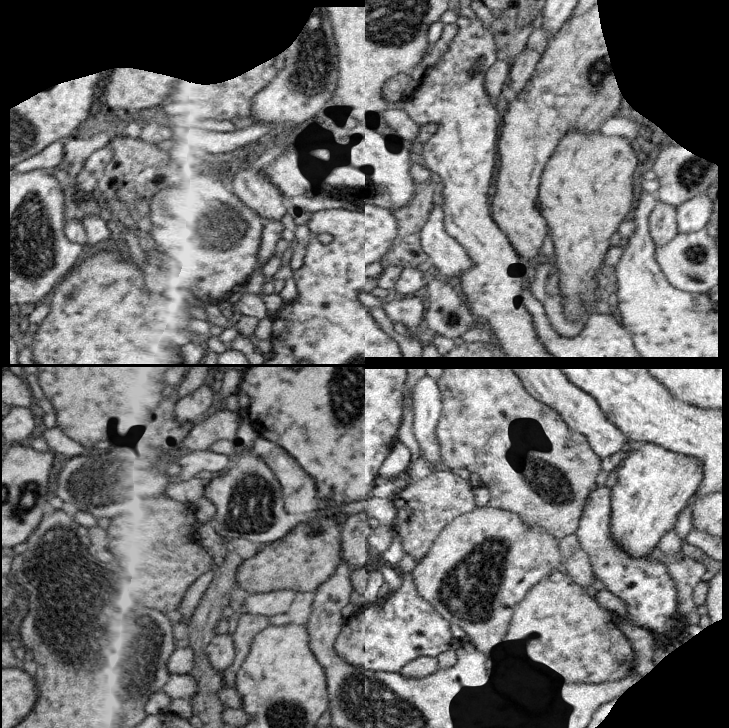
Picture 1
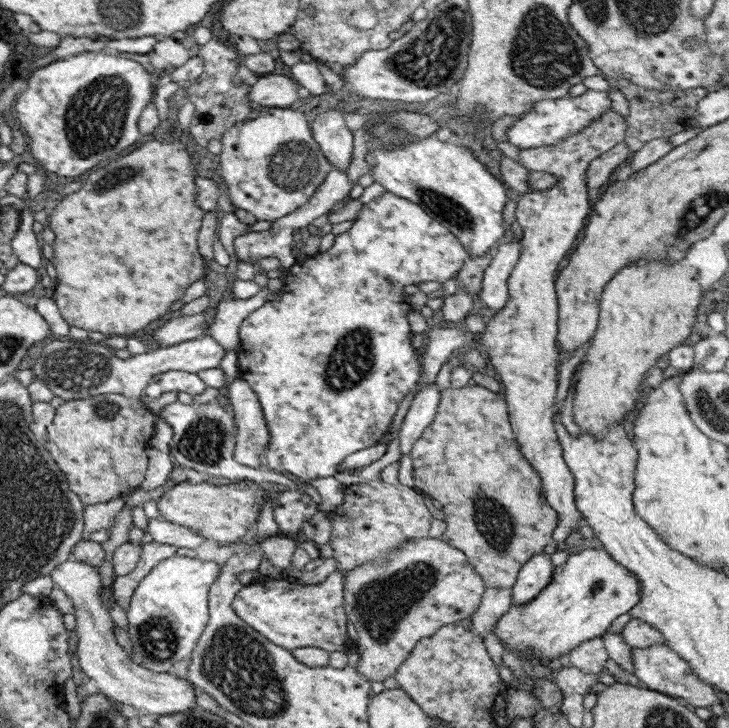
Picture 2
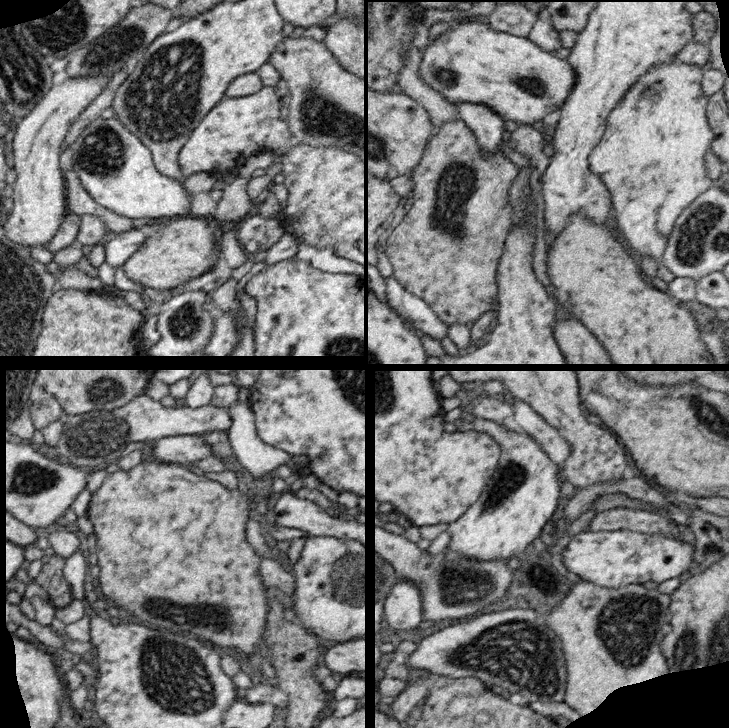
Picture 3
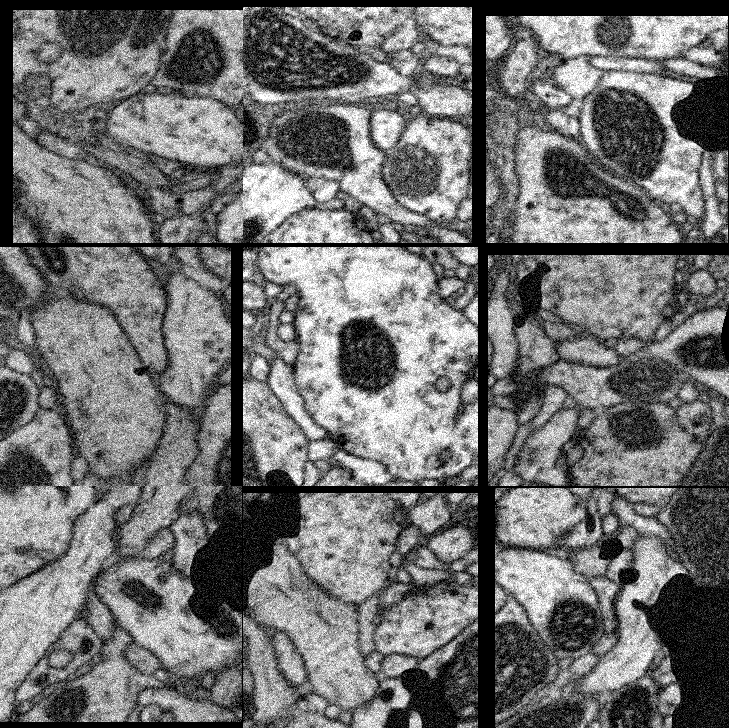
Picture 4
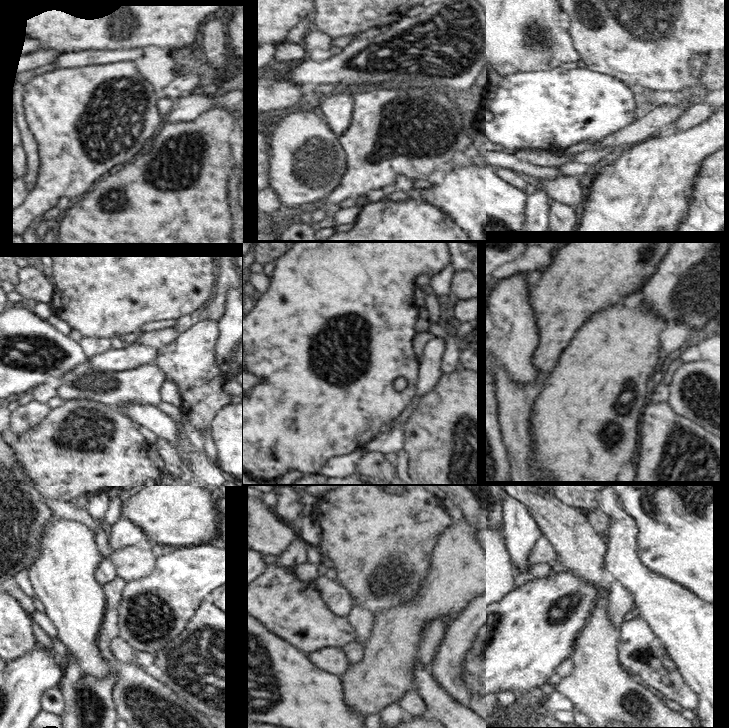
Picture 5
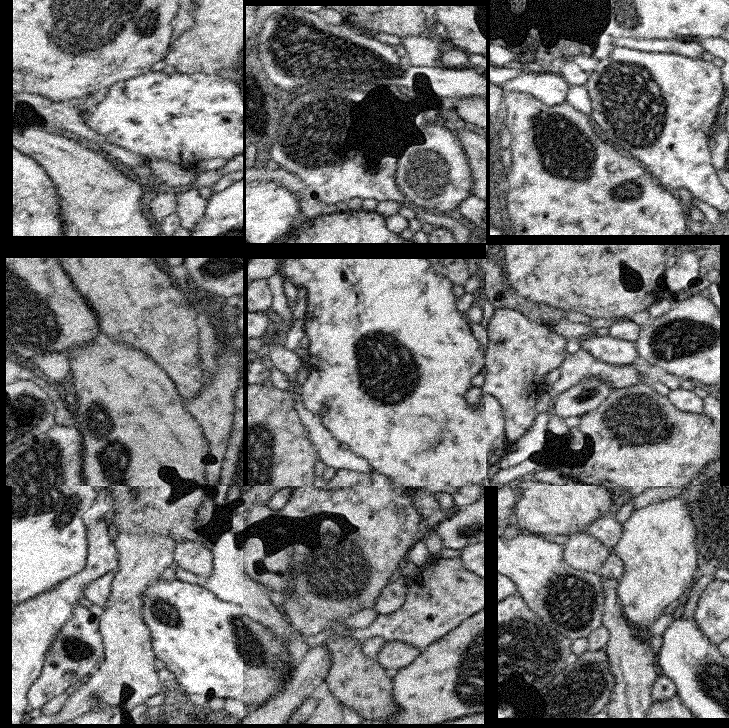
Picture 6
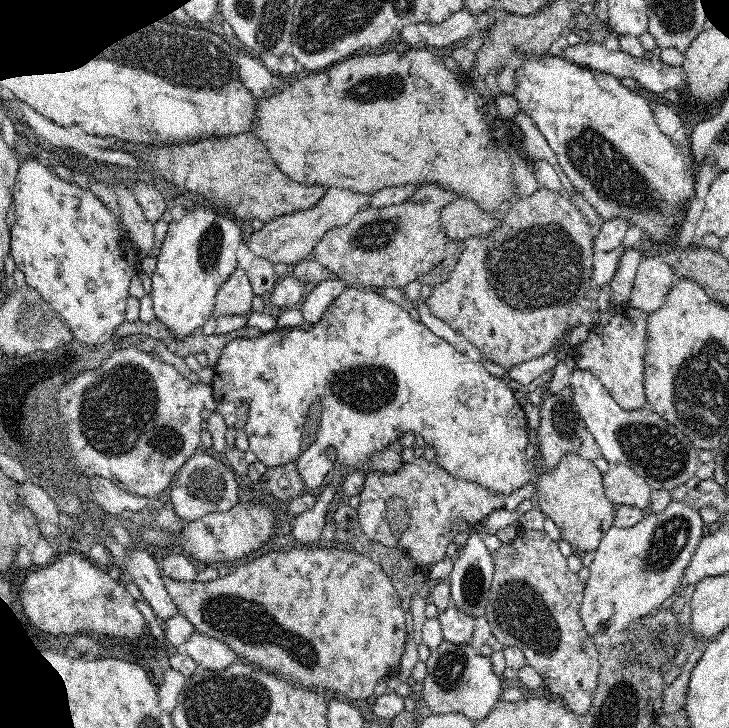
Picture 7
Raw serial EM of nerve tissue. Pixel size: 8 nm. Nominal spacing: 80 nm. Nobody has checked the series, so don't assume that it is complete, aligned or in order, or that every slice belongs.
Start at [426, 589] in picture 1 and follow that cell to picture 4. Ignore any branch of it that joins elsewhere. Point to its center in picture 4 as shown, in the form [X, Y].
[271, 584]

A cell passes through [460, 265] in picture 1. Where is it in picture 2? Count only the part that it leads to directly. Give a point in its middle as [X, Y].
[491, 291]

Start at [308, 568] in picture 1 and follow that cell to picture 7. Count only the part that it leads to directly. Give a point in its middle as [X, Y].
[573, 496]

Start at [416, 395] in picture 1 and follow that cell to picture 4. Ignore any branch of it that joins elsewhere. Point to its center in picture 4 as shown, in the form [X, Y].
[281, 380]

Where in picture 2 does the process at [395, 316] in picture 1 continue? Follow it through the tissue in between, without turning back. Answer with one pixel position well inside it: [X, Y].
[518, 339]

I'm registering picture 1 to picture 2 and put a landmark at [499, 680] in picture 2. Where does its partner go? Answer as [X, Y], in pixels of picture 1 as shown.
[607, 610]

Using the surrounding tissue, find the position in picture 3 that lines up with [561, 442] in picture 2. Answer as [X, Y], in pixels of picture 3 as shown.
[538, 240]

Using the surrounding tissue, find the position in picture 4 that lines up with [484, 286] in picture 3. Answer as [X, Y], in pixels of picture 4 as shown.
[219, 415]

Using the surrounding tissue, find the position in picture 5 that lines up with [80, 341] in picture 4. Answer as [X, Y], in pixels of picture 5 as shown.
[625, 333]

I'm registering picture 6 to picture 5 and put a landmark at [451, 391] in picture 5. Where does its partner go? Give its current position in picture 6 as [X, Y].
[272, 409]

